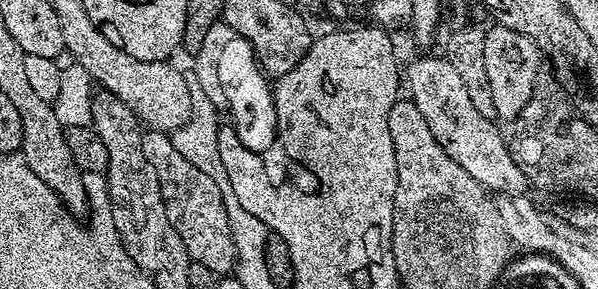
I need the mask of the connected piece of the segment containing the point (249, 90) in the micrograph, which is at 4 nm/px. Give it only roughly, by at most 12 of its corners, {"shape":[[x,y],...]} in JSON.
{"shape":[[244,38],[219,49],[214,73],[243,147],[270,148],[269,79]]}

